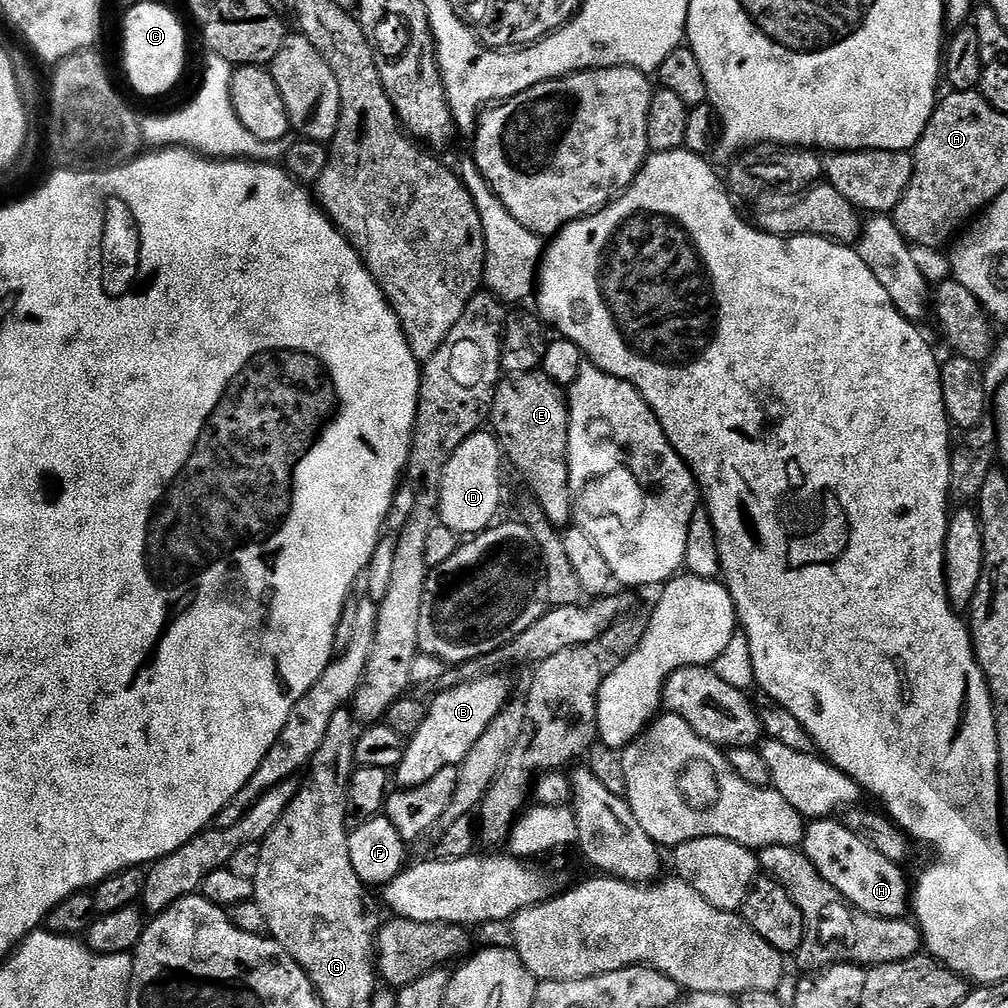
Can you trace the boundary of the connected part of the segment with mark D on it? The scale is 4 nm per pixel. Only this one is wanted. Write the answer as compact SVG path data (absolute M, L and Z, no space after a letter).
M491 431L475 432L446 462L440 487L439 523L454 530L461 538L471 538L497 523L500 512L500 460L502 449Z

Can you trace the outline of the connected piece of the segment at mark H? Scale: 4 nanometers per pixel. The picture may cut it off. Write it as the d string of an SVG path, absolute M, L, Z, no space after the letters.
M839 819L811 821L804 830L802 850L806 858L814 862L814 870L818 870L830 886L834 886L852 905L866 914L899 920L909 911L910 880L904 877L905 869L878 854L870 842L862 842L862 838L850 834Z

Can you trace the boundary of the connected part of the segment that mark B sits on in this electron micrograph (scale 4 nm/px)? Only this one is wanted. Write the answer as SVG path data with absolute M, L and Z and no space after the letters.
M485 674L475 680L465 680L452 688L440 690L428 704L426 722L407 741L402 762L394 770L394 780L400 788L422 786L422 782L430 782L438 770L446 770L460 765L470 754L470 746L482 738L486 726L498 718L498 714L510 699L508 680L504 674Z

